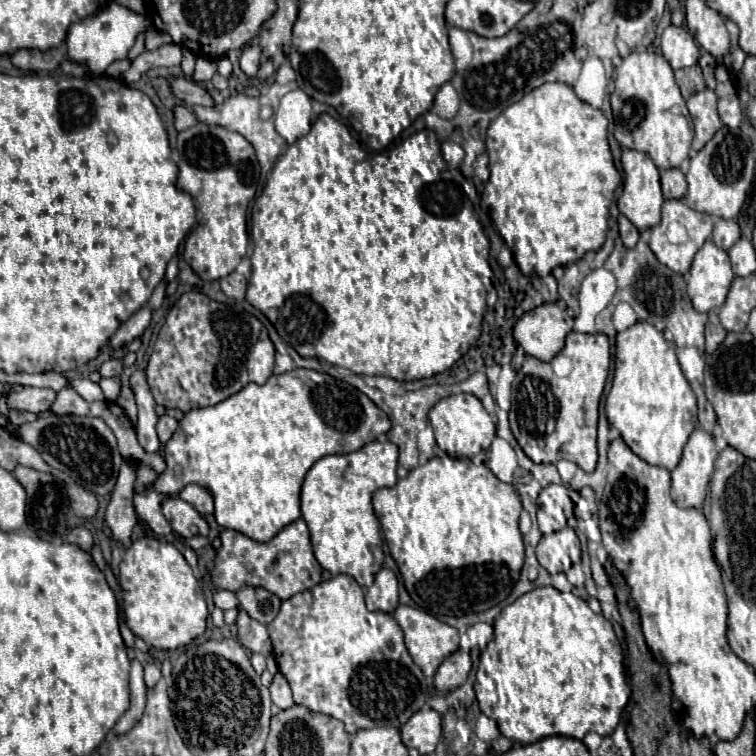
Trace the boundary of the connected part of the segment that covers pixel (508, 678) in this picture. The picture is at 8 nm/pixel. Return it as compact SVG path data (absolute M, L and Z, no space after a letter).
M544 586L526 592L498 614L494 638L480 656L474 690L480 710L496 720L502 736L520 744L532 744L554 734L576 740L582 740L588 732L612 734L631 695L628 679L622 648L610 620L594 614L586 600Z

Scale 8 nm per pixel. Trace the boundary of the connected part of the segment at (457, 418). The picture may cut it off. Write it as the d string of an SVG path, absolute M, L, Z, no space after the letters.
M452 394L448 398L442 398L432 406L428 418L434 428L440 450L456 458L474 458L476 454L488 450L488 446L492 444L492 438L496 436L494 420L484 410L482 402L472 394Z

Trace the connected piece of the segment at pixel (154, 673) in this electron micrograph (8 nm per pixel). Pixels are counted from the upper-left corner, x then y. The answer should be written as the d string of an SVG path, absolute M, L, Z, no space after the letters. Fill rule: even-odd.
M146 664L146 668L144 668L144 680L146 680L146 686L148 688L152 688L158 680L160 680L160 668L156 666L156 664Z

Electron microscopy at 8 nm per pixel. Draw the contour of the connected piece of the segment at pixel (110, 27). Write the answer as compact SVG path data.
M110 4L108 8L100 10L96 16L88 16L86 20L80 20L70 26L66 38L68 56L78 64L86 64L94 74L102 74L106 72L110 62L124 60L128 56L128 50L134 46L138 32L146 28L150 28L148 18L130 12L120 4Z

